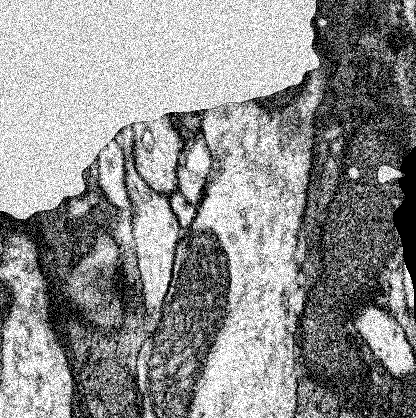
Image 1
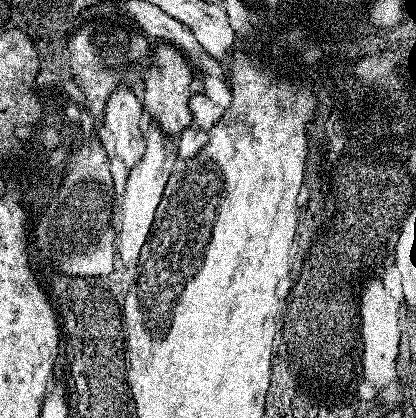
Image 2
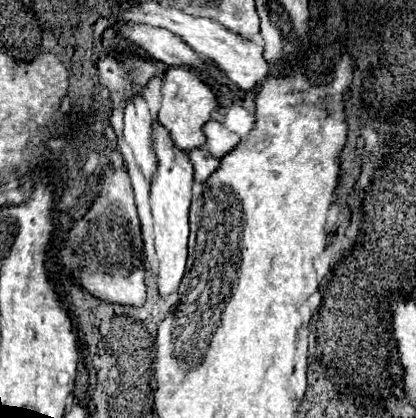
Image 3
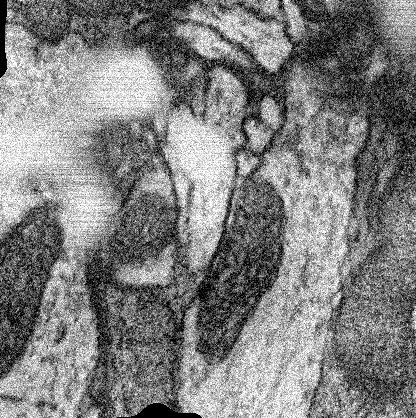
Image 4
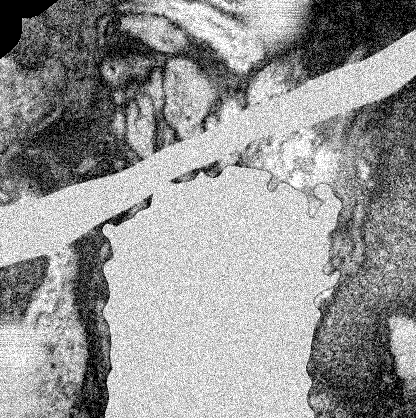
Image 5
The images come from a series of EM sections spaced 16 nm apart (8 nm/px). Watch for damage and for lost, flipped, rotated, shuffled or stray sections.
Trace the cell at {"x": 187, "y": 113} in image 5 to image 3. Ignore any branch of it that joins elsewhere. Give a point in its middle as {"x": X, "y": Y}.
{"x": 188, "y": 101}

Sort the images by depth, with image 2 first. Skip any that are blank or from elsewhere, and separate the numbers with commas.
2, 4, 3, 5, 1

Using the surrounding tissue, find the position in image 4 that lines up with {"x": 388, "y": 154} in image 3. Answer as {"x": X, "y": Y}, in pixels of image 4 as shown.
{"x": 405, "y": 163}

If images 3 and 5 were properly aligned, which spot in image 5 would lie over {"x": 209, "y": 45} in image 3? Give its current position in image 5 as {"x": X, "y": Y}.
{"x": 203, "y": 29}

